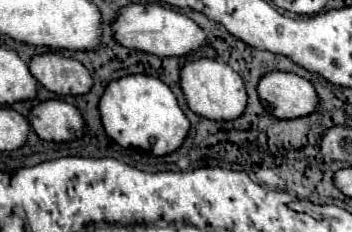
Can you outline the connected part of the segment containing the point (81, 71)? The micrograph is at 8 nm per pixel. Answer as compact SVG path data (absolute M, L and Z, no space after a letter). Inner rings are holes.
M55 52L33 56L29 70L41 86L59 96L87 94L93 86L93 78L81 62Z

